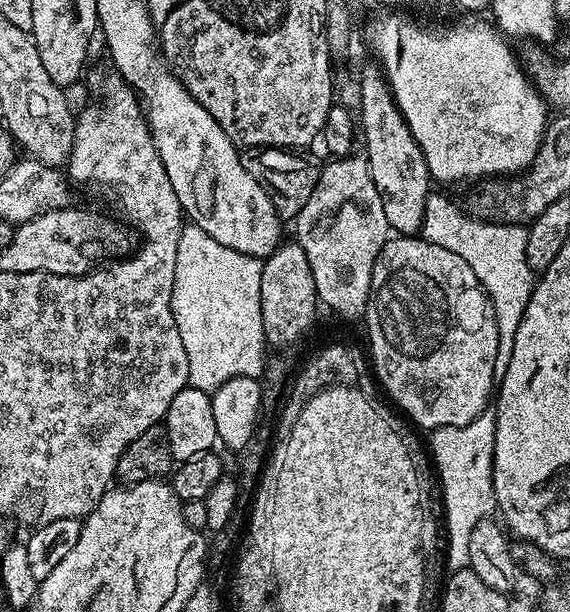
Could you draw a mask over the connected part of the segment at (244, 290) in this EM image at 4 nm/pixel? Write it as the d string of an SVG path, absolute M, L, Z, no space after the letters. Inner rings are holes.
M182 227L171 310L175 326L179 326L179 338L183 338L183 350L187 350L192 387L212 394L231 378L260 377L265 370L267 341L261 313L261 266L258 257L222 246L202 228Z

